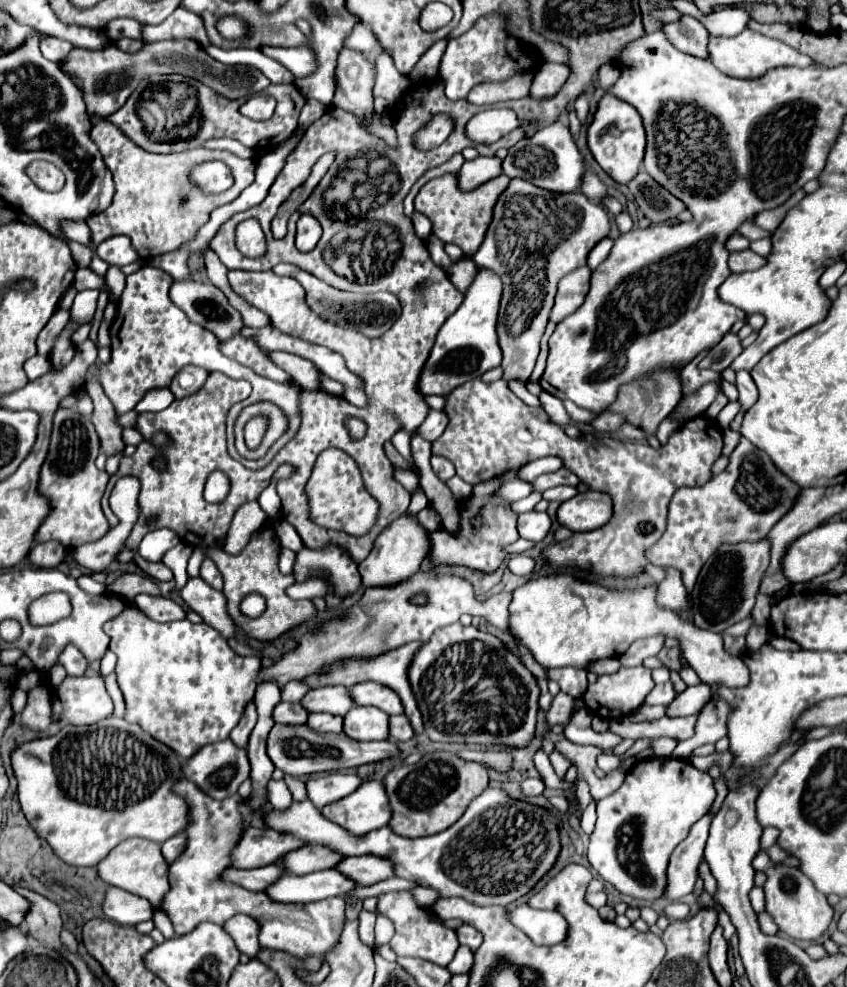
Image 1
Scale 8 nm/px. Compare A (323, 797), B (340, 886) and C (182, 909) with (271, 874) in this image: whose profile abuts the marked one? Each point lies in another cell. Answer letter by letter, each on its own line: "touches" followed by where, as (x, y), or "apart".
A: apart
B: touches (276, 881)
C: touches (238, 883)

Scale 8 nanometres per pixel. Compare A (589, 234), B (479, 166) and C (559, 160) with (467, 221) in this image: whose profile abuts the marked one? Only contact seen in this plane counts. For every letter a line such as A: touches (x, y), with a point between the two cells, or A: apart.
A: touches (491, 220)
B: touches (476, 187)
C: touches (507, 176)

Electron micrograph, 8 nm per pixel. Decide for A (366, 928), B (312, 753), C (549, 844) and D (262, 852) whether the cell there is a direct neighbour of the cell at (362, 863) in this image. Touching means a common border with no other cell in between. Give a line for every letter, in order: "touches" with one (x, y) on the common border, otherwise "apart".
A: apart
B: apart
C: touches (377, 855)
D: apart

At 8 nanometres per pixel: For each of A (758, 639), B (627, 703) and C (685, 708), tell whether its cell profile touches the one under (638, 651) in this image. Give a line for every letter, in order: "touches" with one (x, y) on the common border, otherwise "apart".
A: apart
B: touches (631, 665)
C: apart

